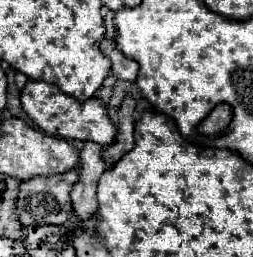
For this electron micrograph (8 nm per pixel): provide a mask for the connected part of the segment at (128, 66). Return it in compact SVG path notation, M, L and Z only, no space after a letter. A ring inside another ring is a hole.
M116 45L112 49L102 51L112 62L112 72L120 78L120 80L126 80L126 82L134 82L136 76L138 76L138 64L130 58L126 58Z

